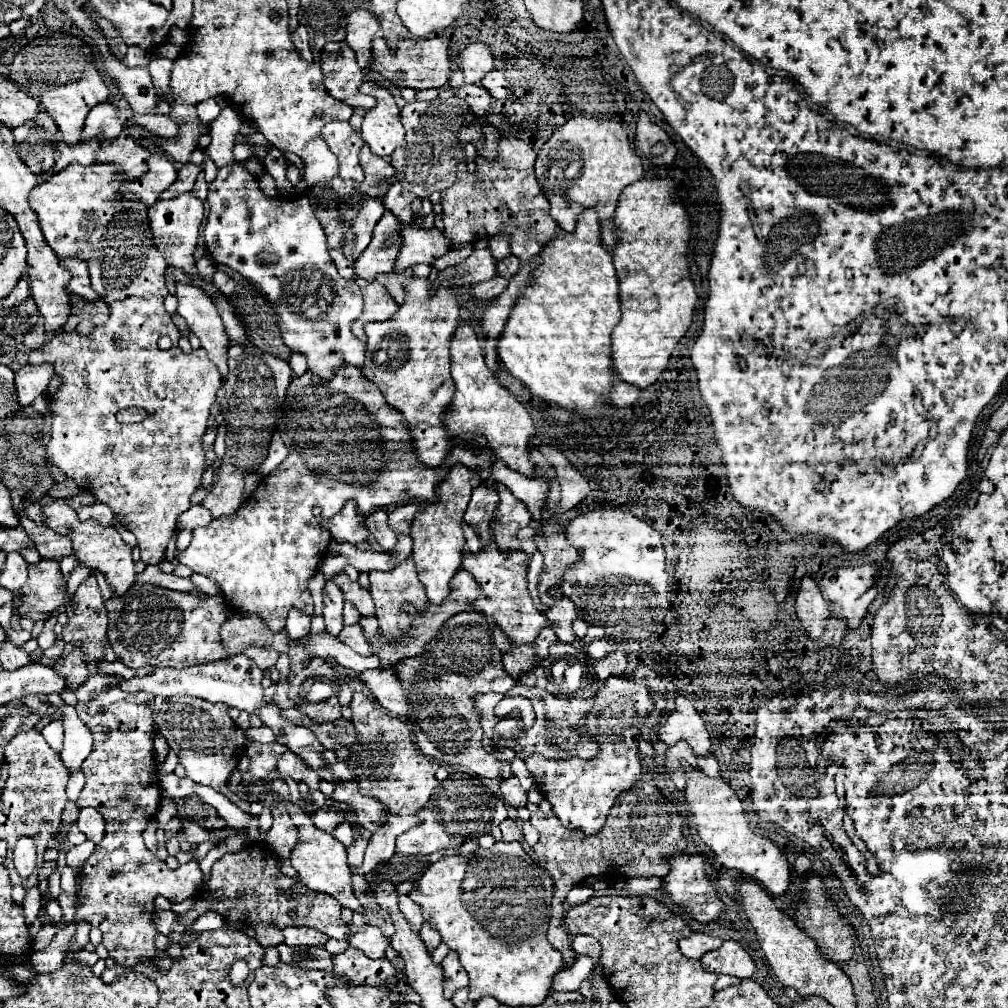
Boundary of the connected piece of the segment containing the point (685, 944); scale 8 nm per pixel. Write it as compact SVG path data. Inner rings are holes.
M692 932L688 938L680 940L680 952L686 958L702 958L706 952L720 948L722 940L710 934L702 934L702 932Z

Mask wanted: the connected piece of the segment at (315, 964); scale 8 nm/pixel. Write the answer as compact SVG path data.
M286 944L276 946L280 952L280 960L286 964L296 964L308 970L330 970L334 966L332 954L326 948L290 948Z

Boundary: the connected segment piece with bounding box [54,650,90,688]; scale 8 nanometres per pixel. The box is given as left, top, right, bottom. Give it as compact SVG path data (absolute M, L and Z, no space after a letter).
M74 650L70 654L70 658L60 658L54 668L66 678L66 684L70 684L70 688L78 688L86 676L90 676L90 668L86 668L86 660L84 660L84 652Z

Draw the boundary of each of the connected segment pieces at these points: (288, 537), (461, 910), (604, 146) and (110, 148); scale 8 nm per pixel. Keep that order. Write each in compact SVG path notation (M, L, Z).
M346 366L346 368L340 368L332 380L322 380L318 378L316 374L310 374L306 372L304 376L296 376L292 378L290 386L288 386L288 392L286 392L286 402L284 402L284 414L280 418L280 424L278 424L278 432L284 440L284 444L288 446L290 454L288 458L268 476L264 476L258 484L258 488L254 490L254 494L242 504L242 508L238 508L238 512L234 512L234 516L228 516L228 518L216 518L212 520L206 528L196 528L192 534L192 542L186 550L176 550L176 558L178 562L186 564L192 572L198 572L202 576L208 576L214 584L220 586L220 590L224 592L224 598L226 598L226 604L234 610L234 612L246 612L246 614L258 614L266 620L268 628L270 630L280 630L286 626L286 616L288 616L288 610L292 606L312 614L314 610L314 604L312 604L312 596L310 596L310 590L308 590L308 582L310 578L314 576L314 572L318 570L318 564L320 560L324 558L326 550L328 550L328 544L330 544L330 530L316 518L314 514L314 508L320 506L322 514L320 518L322 520L328 520L330 516L338 514L346 500L354 500L358 504L358 512L362 516L368 516L370 512L376 512L380 508L386 508L386 506L392 506L392 504L398 504L398 502L408 502L408 500L424 500L424 502L432 502L432 500L438 500L438 494L436 494L436 488L444 482L444 478L448 476L450 468L426 468L420 460L418 460L418 454L414 452L412 448L412 440L410 440L410 428L406 428L406 422L402 420L402 414L400 412L394 412L394 408L390 408L390 404L384 402L384 396L382 392L378 392L378 386L374 386L370 380L366 380L366 376L362 376L362 370L356 368L356 366Z
M496 842L492 848L480 852L480 854L470 854L470 856L448 856L442 858L434 864L430 864L420 878L414 880L414 890L410 892L410 898L414 902L418 902L422 906L424 918L432 922L432 926L440 932L442 942L446 942L452 950L456 950L460 954L462 966L470 976L470 1000L480 1000L484 996L492 996L496 998L500 1004L506 1006L538 1006L542 1004L542 1000L550 994L552 988L552 978L556 972L560 972L564 968L564 960L562 954L550 946L546 932L548 932L548 922L551 918L551 904L552 904L552 878L548 876L548 872L544 868L540 868L520 846L520 842Z
M576 116L576 118L570 118L566 124L562 124L552 134L552 138L542 146L536 158L536 178L538 178L542 192L548 196L550 216L568 234L576 228L576 218L586 208L594 208L598 212L602 212L602 208L610 208L610 212L614 212L620 192L628 184L640 180L644 174L640 156L630 146L628 134L622 130L622 126L616 120L596 120L596 118L582 120L582 118L584 116Z
M124 128L122 134L114 140L100 140L100 142L102 150L98 152L96 162L118 164L124 170L126 180L140 178L146 172L148 158L152 156L152 152L132 136L132 128Z

